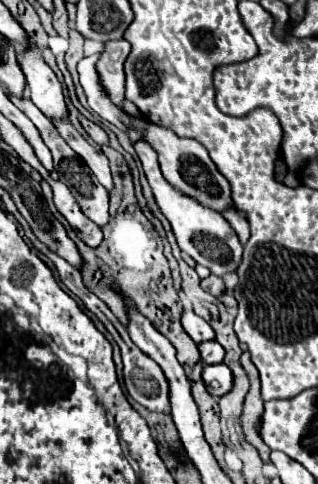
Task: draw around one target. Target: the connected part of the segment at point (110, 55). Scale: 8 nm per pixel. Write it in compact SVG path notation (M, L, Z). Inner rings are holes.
M125 39L111 41L105 45L99 61L97 61L97 71L101 75L101 81L113 99L121 107L123 97L125 97L125 73L123 73L123 63L129 55L131 47Z

